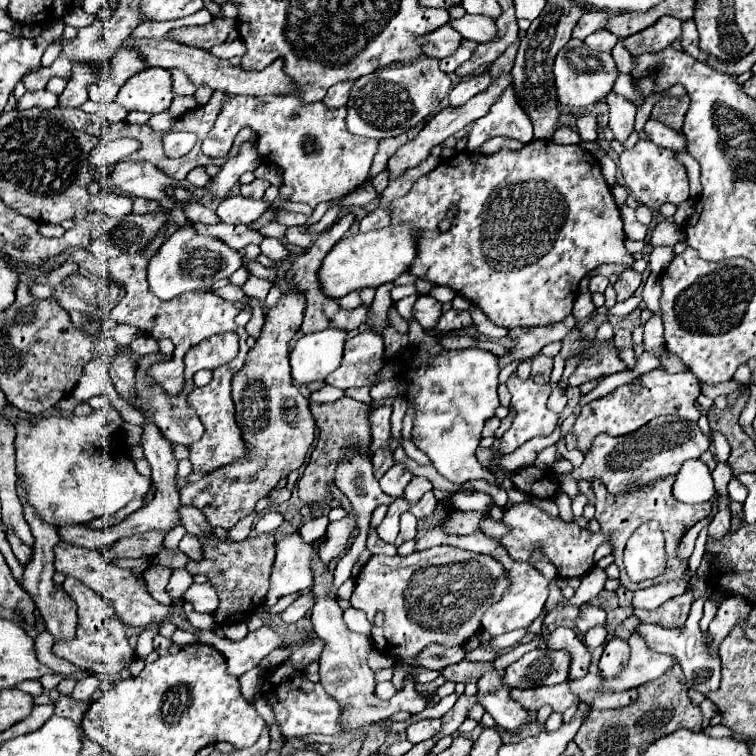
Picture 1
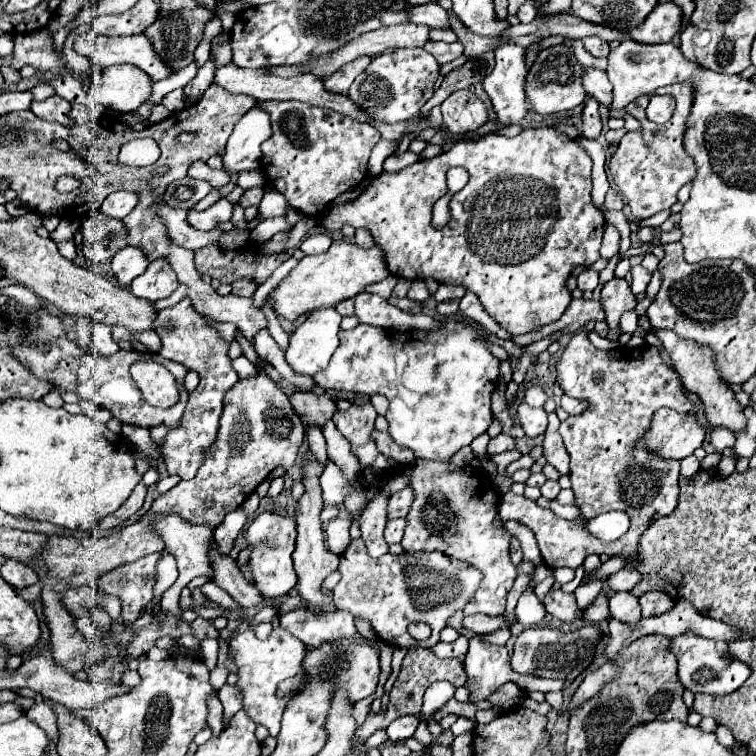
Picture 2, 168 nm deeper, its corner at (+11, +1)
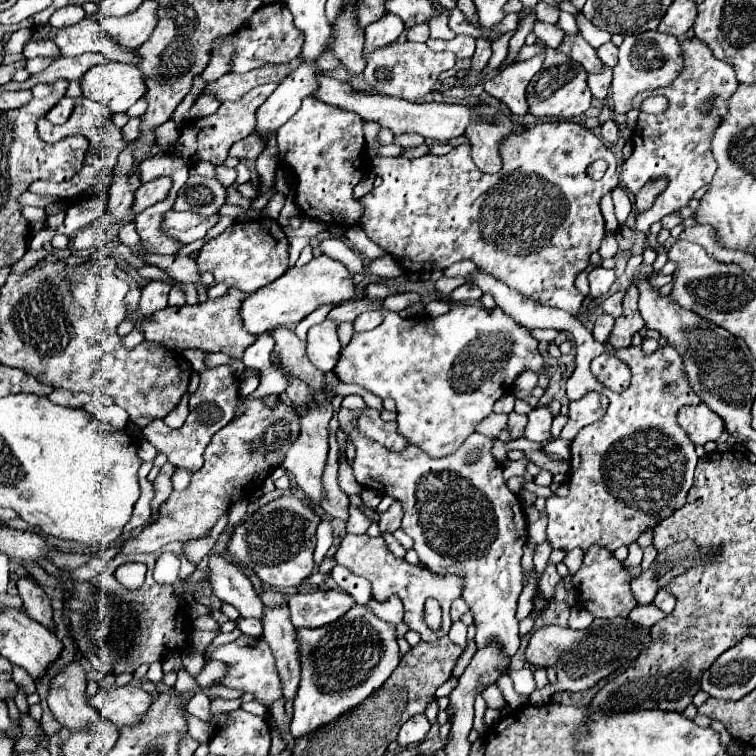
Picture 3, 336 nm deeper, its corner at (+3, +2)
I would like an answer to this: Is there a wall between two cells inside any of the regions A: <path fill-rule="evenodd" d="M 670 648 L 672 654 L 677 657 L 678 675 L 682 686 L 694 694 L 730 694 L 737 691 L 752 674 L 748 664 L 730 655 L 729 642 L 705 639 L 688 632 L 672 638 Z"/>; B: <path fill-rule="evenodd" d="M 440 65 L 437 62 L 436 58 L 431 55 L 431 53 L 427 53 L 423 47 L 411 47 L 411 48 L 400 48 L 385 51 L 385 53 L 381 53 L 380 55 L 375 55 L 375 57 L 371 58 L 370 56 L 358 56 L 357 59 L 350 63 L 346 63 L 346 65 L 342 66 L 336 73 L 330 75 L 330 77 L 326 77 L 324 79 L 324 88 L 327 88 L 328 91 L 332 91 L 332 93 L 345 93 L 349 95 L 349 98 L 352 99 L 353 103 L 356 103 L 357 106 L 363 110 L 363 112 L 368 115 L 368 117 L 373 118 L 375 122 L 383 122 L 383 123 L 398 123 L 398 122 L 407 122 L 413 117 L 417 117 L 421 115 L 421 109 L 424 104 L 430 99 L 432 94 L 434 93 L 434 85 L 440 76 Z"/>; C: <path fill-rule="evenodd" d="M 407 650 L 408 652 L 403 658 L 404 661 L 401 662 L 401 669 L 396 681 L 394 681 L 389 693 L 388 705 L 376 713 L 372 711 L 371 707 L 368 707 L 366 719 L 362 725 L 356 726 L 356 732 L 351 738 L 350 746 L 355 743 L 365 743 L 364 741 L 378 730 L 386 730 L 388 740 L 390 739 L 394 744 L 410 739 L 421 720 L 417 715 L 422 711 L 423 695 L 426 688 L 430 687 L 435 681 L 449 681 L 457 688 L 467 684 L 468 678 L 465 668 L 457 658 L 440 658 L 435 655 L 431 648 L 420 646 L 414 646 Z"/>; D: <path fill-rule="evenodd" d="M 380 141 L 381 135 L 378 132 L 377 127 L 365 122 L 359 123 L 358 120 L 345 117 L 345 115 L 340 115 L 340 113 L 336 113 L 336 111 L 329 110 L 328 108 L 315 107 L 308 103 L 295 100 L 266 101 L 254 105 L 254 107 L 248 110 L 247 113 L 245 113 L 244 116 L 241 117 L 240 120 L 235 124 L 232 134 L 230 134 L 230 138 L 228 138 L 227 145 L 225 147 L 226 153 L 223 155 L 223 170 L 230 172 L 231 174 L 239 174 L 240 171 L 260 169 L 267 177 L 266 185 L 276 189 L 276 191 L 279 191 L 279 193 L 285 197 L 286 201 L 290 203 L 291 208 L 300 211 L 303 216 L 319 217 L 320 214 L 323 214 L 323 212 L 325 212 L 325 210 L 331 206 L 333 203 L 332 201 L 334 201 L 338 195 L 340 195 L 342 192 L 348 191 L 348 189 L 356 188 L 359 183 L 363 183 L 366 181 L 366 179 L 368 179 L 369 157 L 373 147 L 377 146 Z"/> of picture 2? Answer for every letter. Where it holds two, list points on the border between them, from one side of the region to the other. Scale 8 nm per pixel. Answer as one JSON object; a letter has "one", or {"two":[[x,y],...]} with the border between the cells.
{"A":"one","B":{"two":[[371,58],[367,65],[353,79],[346,91],[347,93]]},"C":{"two":[[416,715],[404,714],[397,717],[386,729]]},"D":{"two":[[260,103],[269,114],[272,129],[269,137],[260,146],[260,168]]}}

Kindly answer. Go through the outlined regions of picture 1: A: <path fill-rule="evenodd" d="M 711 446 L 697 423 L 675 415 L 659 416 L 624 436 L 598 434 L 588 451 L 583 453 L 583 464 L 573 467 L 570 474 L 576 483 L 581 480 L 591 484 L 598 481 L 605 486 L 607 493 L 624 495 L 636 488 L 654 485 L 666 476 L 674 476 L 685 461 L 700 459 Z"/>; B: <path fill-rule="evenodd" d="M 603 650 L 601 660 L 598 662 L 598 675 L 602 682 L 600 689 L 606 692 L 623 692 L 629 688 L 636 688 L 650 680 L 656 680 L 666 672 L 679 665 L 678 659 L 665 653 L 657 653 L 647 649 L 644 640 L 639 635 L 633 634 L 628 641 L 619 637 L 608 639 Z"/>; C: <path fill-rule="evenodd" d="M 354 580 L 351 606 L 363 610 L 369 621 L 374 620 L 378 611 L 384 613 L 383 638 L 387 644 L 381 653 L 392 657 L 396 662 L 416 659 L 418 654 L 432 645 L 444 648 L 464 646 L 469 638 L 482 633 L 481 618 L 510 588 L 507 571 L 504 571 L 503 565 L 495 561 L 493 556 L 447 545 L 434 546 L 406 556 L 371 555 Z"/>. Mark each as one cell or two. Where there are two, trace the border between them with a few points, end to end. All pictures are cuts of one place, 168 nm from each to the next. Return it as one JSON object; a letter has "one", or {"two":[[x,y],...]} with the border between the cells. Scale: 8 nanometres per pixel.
{"A":"one","B":{"two":[[628,641],[629,656],[626,664],[617,676],[602,680]]},"C":"one"}

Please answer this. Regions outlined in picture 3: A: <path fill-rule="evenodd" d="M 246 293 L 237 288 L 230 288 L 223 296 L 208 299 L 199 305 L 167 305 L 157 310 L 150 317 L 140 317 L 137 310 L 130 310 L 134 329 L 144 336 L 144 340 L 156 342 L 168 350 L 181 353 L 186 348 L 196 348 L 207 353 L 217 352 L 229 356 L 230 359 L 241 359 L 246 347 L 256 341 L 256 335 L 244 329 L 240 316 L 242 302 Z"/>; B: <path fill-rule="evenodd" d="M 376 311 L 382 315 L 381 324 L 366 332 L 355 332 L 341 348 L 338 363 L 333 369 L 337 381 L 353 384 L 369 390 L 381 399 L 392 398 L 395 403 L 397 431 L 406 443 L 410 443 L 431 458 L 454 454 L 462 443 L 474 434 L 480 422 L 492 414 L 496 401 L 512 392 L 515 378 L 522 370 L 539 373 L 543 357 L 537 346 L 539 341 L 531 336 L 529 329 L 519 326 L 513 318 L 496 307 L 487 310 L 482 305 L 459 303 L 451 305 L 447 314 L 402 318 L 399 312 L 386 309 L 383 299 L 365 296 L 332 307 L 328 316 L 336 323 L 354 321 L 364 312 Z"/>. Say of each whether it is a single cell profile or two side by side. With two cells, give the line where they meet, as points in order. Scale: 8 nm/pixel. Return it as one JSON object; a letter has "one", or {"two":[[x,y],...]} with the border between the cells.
{"A":"one","B":"one"}

